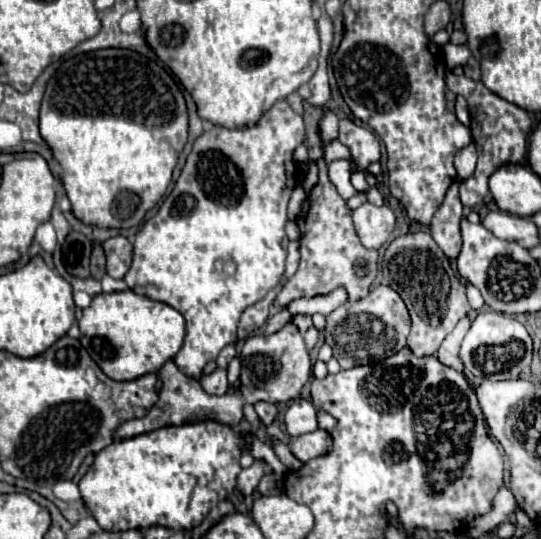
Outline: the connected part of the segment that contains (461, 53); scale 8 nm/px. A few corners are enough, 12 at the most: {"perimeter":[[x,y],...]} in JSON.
{"perimeter":[[466,44],[442,46],[448,68],[464,66],[470,50]]}

